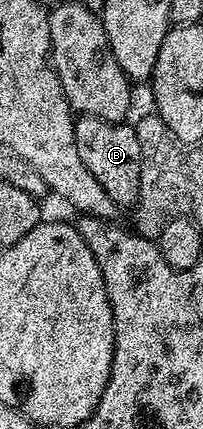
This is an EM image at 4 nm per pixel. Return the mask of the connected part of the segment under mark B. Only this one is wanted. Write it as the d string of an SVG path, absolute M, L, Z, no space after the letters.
M83 115L74 120L74 144L76 153L80 153L80 161L100 181L104 193L112 197L112 201L120 209L133 208L140 193L140 140L136 137L133 126L123 121L113 123L103 119L95 119L92 115Z

